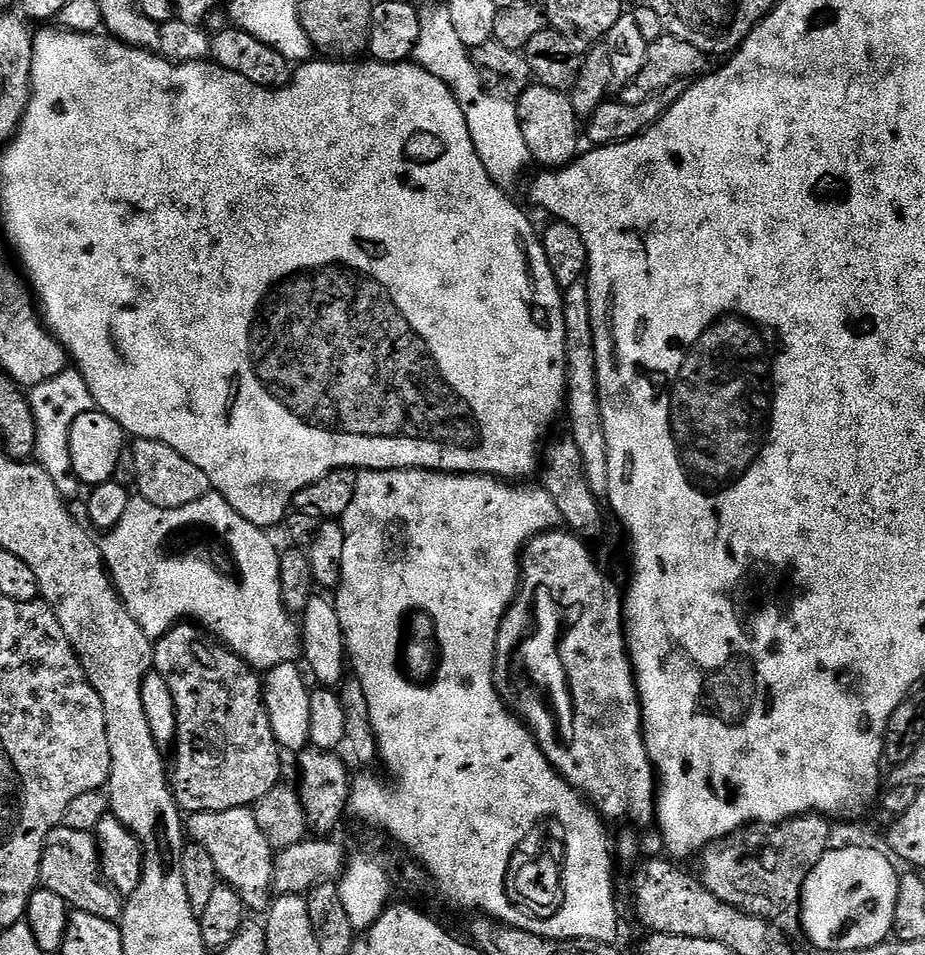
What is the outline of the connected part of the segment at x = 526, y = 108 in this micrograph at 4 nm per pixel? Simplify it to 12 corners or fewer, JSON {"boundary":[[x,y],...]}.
{"boundary":[[529,84],[515,101],[533,161],[559,170],[581,151],[571,95]]}

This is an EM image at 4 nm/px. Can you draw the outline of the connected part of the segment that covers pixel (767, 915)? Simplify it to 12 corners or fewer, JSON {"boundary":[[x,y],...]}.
{"boundary":[[818,815],[749,826],[702,853],[726,906],[779,921],[829,852]]}

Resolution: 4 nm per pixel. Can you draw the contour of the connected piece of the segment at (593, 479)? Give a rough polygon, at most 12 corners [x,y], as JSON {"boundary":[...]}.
{"boundary":[[587,283],[563,289],[566,420],[586,480],[604,498],[610,453],[602,422]]}

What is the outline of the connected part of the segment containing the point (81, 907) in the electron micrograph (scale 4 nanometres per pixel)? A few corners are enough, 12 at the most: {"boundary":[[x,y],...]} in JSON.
{"boundary":[[55,828],[40,884],[69,909],[119,921],[93,833]]}

